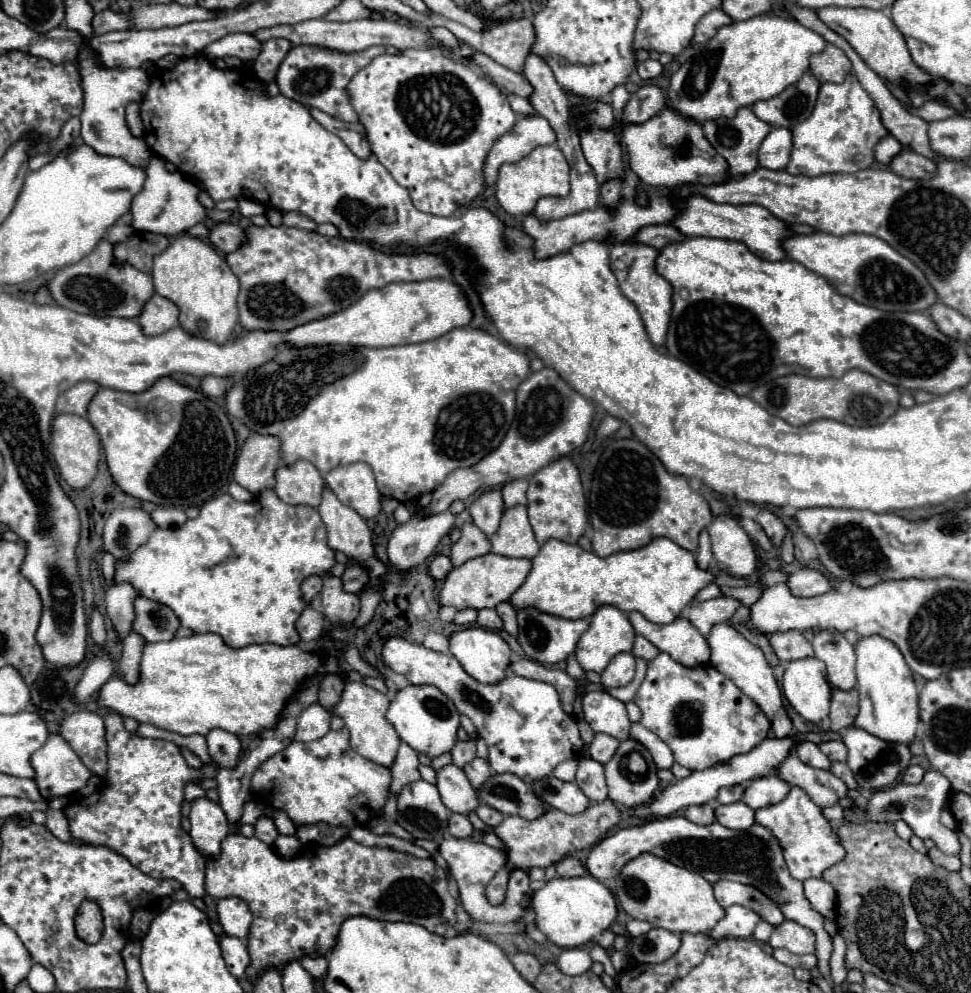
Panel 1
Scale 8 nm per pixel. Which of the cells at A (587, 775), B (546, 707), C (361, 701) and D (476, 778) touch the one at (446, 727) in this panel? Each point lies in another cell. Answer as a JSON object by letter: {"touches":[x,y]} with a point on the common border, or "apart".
{"A":"apart","B":{"touches":[441,693]},"C":{"touches":[391,723]},"D":"apart"}

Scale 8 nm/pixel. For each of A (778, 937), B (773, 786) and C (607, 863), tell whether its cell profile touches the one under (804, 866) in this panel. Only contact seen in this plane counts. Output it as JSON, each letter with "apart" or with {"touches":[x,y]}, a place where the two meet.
{"A":"apart","B":{"touches":[775,803]},"C":{"touches":[782,850]}}

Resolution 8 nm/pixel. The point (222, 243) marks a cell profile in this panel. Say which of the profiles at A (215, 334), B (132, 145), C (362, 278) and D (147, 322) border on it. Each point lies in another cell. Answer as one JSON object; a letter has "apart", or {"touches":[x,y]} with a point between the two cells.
{"A":{"touches":[215,248]},"B":"apart","C":{"touches":[243,244]},"D":"apart"}

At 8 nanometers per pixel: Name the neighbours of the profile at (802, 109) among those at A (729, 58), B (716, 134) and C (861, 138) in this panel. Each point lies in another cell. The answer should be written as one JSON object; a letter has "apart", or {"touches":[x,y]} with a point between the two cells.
{"A":{"touches":[781,92]},"B":{"touches":[759,117]},"C":{"touches":[812,109]}}

